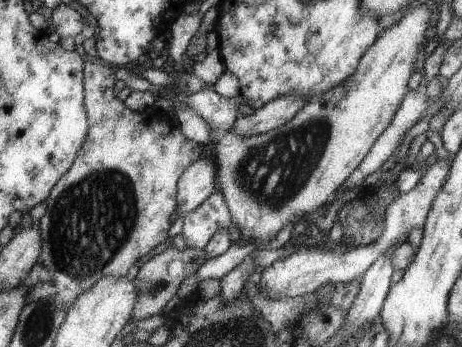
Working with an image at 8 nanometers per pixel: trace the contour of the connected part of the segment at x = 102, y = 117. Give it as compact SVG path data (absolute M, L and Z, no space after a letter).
M97 59L87 60L84 73L86 74L86 92L85 92L85 110L88 116L88 136L82 144L82 148L78 150L78 156L74 160L74 164L70 166L70 170L65 172L58 182L52 187L48 198L46 198L46 214L42 216L39 231L42 235L41 256L38 259L36 266L30 271L30 274L22 280L22 285L28 288L28 301L34 302L49 302L50 304L62 304L64 308L69 309L74 300L87 290L90 290L102 278L106 276L114 276L114 278L124 278L130 272L130 268L135 266L136 262L150 250L158 246L161 242L169 240L168 229L174 221L175 211L177 208L177 183L182 175L185 174L186 168L196 162L205 153L205 147L193 140L188 140L185 133L181 131L179 124L175 122L166 122L162 112L154 108L149 108L146 111L136 112L130 109L125 102L122 102L116 94L114 94L114 83L116 81L116 70L113 66L104 64Z

